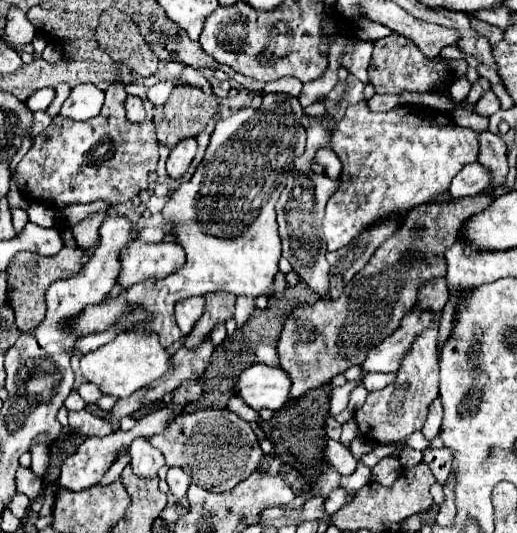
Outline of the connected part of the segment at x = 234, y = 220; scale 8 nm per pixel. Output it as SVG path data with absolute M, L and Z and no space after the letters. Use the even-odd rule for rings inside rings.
M264 94L264 102L260 110L254 108L242 108L234 112L232 116L218 120L216 130L212 134L210 146L206 150L204 160L196 168L190 182L184 182L174 194L170 194L162 214L168 226L176 228L176 242L186 250L186 262L180 266L174 274L166 276L164 280L158 280L156 286L150 282L132 286L126 294L120 294L116 298L110 298L102 304L88 306L80 318L74 320L74 330L78 336L86 336L90 332L102 332L114 324L116 318L128 316L134 308L142 306L150 310L156 320L152 322L138 322L136 326L146 326L148 332L156 332L160 336L160 344L164 348L170 348L176 340L182 338L176 320L174 320L174 304L180 298L190 296L202 296L208 292L232 292L232 294L244 294L244 296L270 296L272 278L278 272L278 260L280 260L280 236L278 236L278 222L274 204L284 190L284 174L290 172L294 166L294 138L296 138L296 118L302 118L302 106L294 96L284 94Z

